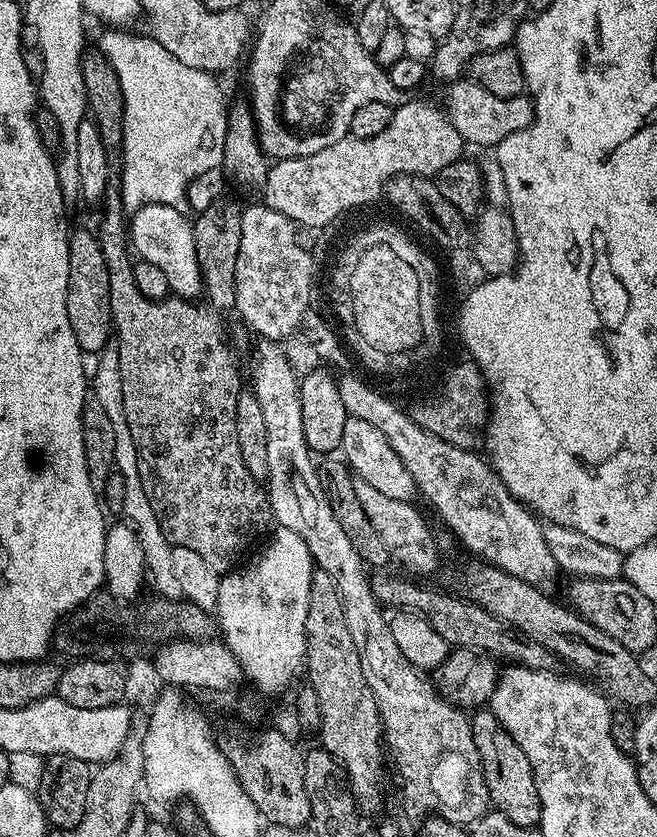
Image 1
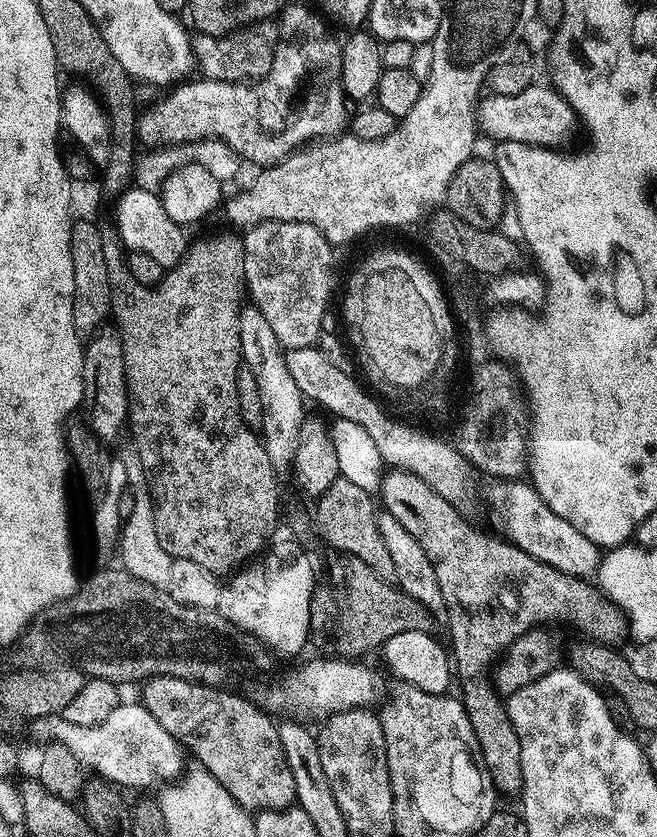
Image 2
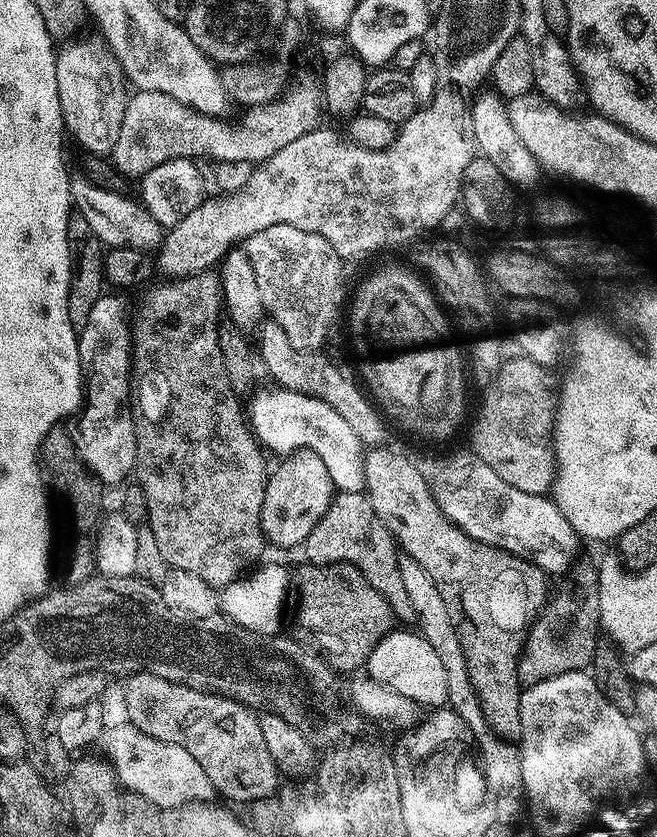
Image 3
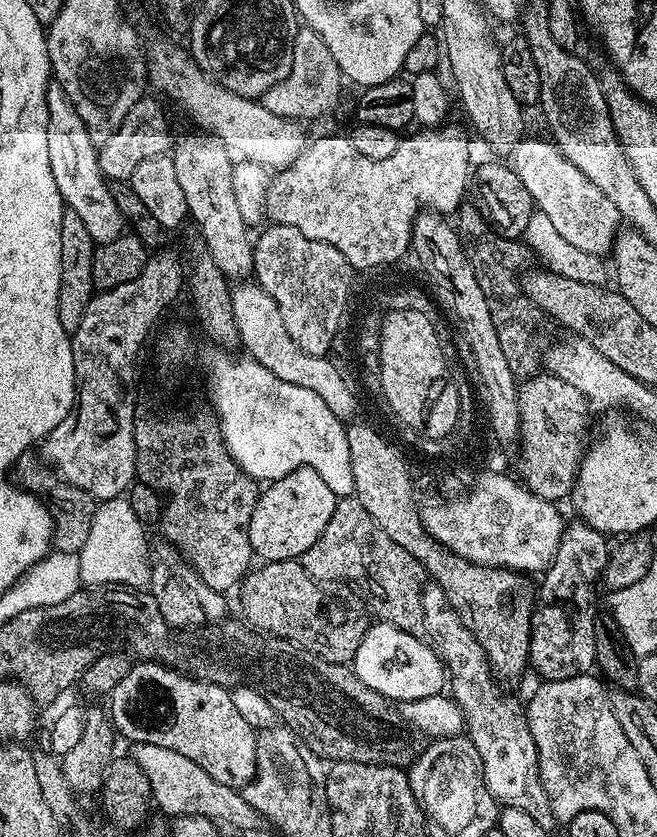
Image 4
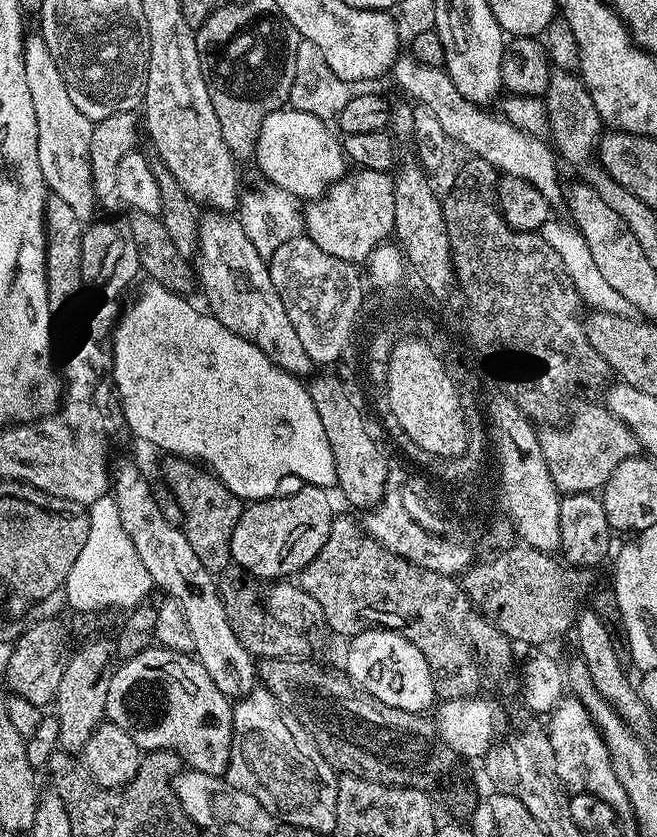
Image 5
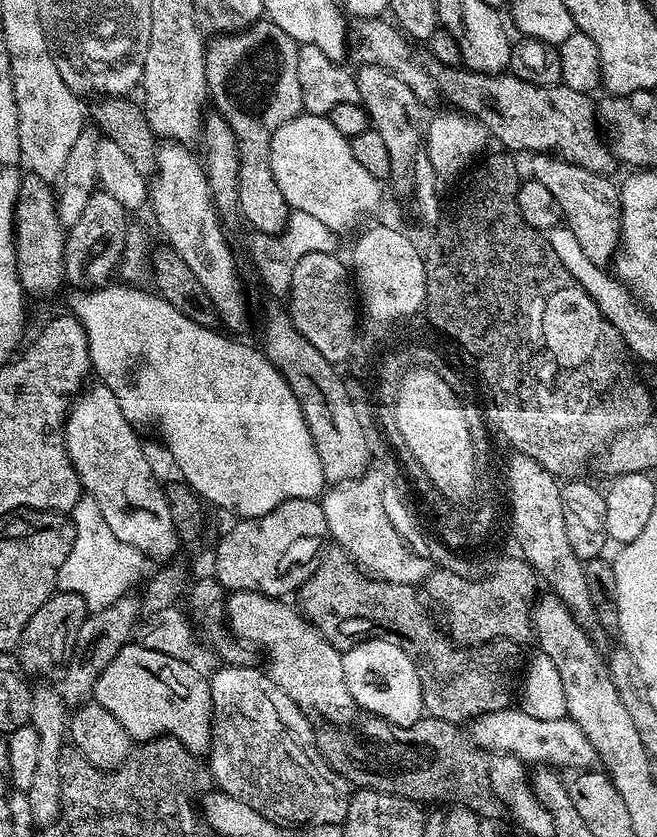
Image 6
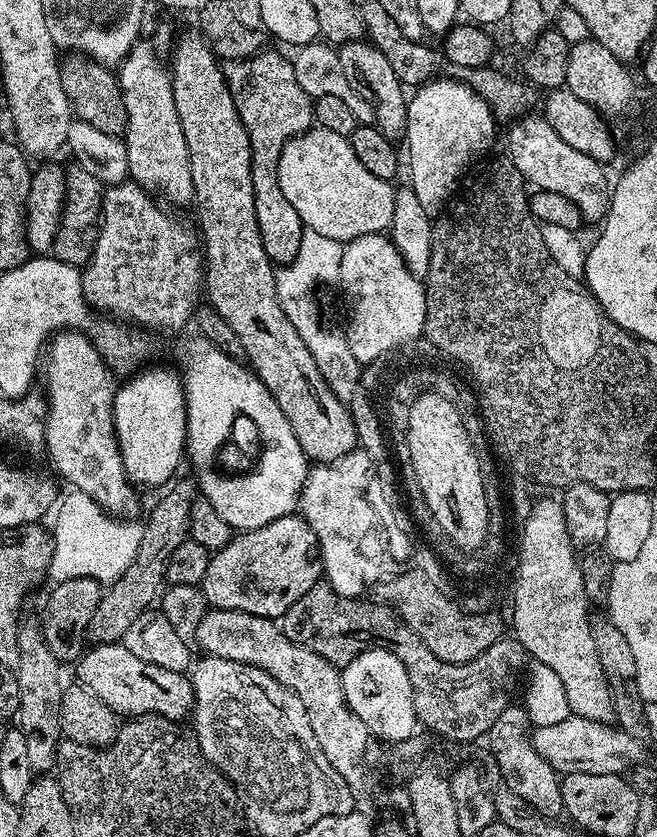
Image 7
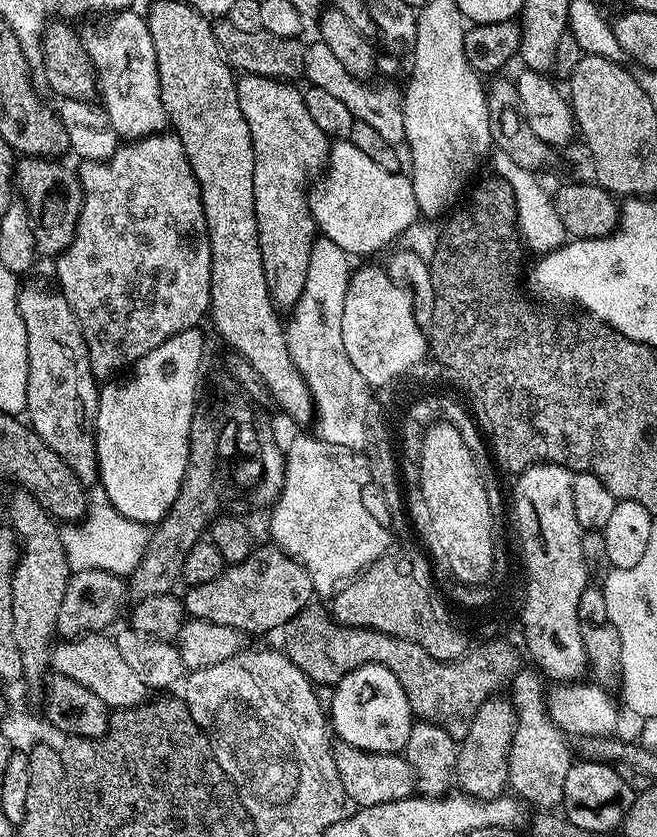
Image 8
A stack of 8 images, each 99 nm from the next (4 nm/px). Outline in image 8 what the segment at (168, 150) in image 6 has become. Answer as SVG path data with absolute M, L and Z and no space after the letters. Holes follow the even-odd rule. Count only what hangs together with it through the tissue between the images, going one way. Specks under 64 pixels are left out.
M125 10L115 13L104 22L101 28L96 28L93 32L84 32L82 41L84 49L88 51L88 57L92 59L92 67L96 69L98 100L102 105L104 115L108 118L108 123L124 142L143 141L145 137L163 133L169 127L168 115L160 97L158 58L154 54L154 38L150 38L150 26L147 19L141 13L139 16L136 10Z

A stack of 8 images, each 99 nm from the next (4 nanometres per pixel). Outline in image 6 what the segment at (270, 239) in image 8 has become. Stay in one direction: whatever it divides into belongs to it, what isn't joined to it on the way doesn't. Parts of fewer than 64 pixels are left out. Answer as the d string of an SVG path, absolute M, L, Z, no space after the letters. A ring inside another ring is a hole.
M267 18L249 23L235 34L213 35L204 50L208 95L238 142L238 212L244 215L250 229L264 235L278 236L287 226L290 213L278 182L274 182L268 159L274 130L304 112L302 86L298 86L300 56L296 40Z

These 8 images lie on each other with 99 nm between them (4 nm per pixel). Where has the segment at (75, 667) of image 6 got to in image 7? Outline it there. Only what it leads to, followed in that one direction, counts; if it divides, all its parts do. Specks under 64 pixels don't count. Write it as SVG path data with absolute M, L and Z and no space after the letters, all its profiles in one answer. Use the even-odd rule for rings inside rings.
M179 480L153 506L148 521L143 521L144 533L142 542L138 542L138 554L134 554L134 562L130 562L124 573L107 585L106 591L101 595L98 610L94 610L94 618L90 618L86 629L86 636L92 639L93 645L123 641L126 630L130 630L134 623L134 618L142 618L142 614L157 603L158 593L166 584L164 575L170 562L170 554L174 554L174 550L178 550L178 546L182 546L182 542L189 539L190 506L198 499L197 481Z

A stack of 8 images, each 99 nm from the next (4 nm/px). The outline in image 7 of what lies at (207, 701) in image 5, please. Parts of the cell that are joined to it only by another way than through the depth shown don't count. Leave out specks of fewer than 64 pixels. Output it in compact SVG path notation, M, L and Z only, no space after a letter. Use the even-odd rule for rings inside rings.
M123 642L97 644L89 649L78 660L80 665L76 672L80 675L77 676L79 683L98 694L98 698L102 698L112 712L124 718L165 716L167 720L177 722L183 721L191 713L196 695L191 679L185 673L162 670L162 666L150 666L134 658Z

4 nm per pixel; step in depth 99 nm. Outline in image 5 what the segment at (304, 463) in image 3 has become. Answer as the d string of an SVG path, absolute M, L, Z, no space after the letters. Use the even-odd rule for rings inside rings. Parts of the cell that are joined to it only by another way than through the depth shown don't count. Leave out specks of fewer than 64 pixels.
M300 486L289 496L277 494L266 500L251 501L238 518L238 526L234 526L231 563L260 582L295 577L322 550L326 538L330 538L334 511L328 495L322 488Z

